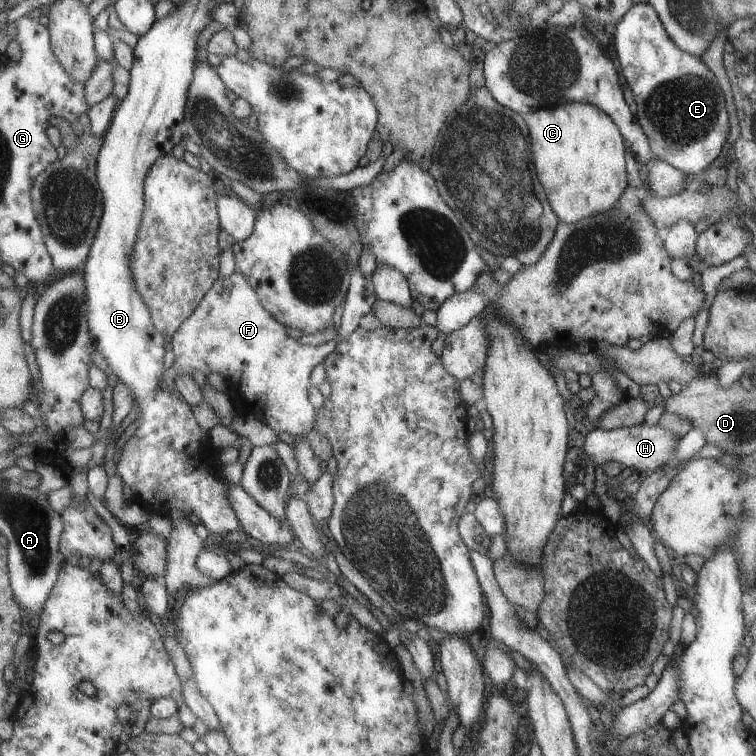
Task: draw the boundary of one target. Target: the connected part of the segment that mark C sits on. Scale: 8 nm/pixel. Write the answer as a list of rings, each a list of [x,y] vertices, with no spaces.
[[[571,102],[533,110],[523,118],[529,130],[534,170],[539,170],[538,181],[543,182],[547,202],[558,221],[573,224],[618,205],[628,182],[623,166],[625,140],[621,140],[622,134],[609,115],[591,104]]]

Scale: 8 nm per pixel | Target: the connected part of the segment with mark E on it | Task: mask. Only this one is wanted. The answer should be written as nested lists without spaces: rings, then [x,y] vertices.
[[[649,3],[631,6],[622,20],[615,24],[613,37],[621,76],[625,77],[627,87],[633,93],[637,106],[635,114],[639,114],[639,126],[643,126],[643,134],[651,138],[653,156],[685,175],[687,172],[703,170],[711,160],[716,160],[715,156],[721,152],[721,146],[727,138],[727,112],[715,76],[705,68],[698,56],[681,51],[675,46],[666,34],[658,12]]]

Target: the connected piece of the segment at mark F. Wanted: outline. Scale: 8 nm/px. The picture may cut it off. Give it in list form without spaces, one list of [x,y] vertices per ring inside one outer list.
[[[233,272],[210,287],[198,309],[170,337],[171,354],[167,374],[174,379],[177,374],[192,374],[197,370],[205,376],[210,373],[225,376],[226,394],[231,396],[237,416],[251,414],[251,418],[269,426],[273,432],[286,432],[294,437],[306,436],[315,428],[315,412],[307,400],[309,372],[315,364],[321,363],[325,356],[330,355],[337,343],[330,341],[323,345],[306,346],[287,336],[285,329],[286,327],[262,306],[257,292],[247,282],[246,276]]]

